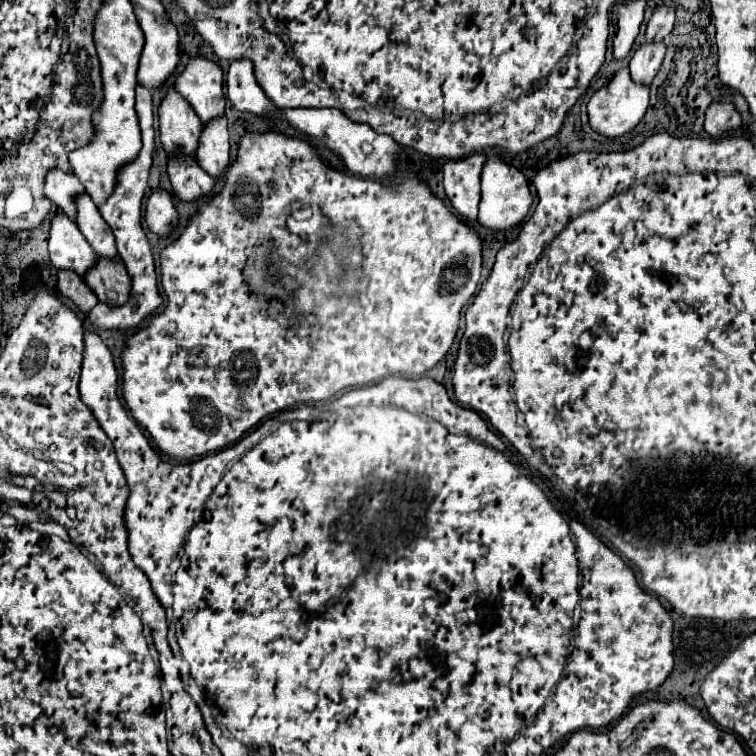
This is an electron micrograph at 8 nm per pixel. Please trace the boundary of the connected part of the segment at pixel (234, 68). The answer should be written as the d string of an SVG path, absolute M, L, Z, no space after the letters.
M248 59L230 63L226 73L226 85L228 85L228 99L238 111L252 115L270 113L270 101L266 99L264 91L254 79L252 63Z

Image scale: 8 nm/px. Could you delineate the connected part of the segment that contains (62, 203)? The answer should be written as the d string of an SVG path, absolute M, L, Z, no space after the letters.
M52 169L46 175L44 195L58 205L62 213L70 217L70 221L76 221L76 197L84 193L84 187L80 185L78 177L72 173L64 173L60 169Z

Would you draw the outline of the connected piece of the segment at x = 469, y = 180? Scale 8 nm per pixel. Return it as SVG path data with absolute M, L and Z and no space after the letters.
M484 153L468 155L444 165L444 191L452 209L468 223L478 219L480 203L480 173L486 163Z

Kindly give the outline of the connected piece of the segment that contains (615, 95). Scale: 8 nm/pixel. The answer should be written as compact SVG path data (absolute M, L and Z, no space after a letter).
M628 67L620 69L606 87L598 89L590 101L588 101L588 119L590 119L590 127L600 133L606 139L616 139L622 137L626 133L630 133L644 117L648 109L648 87L638 85L630 79Z

